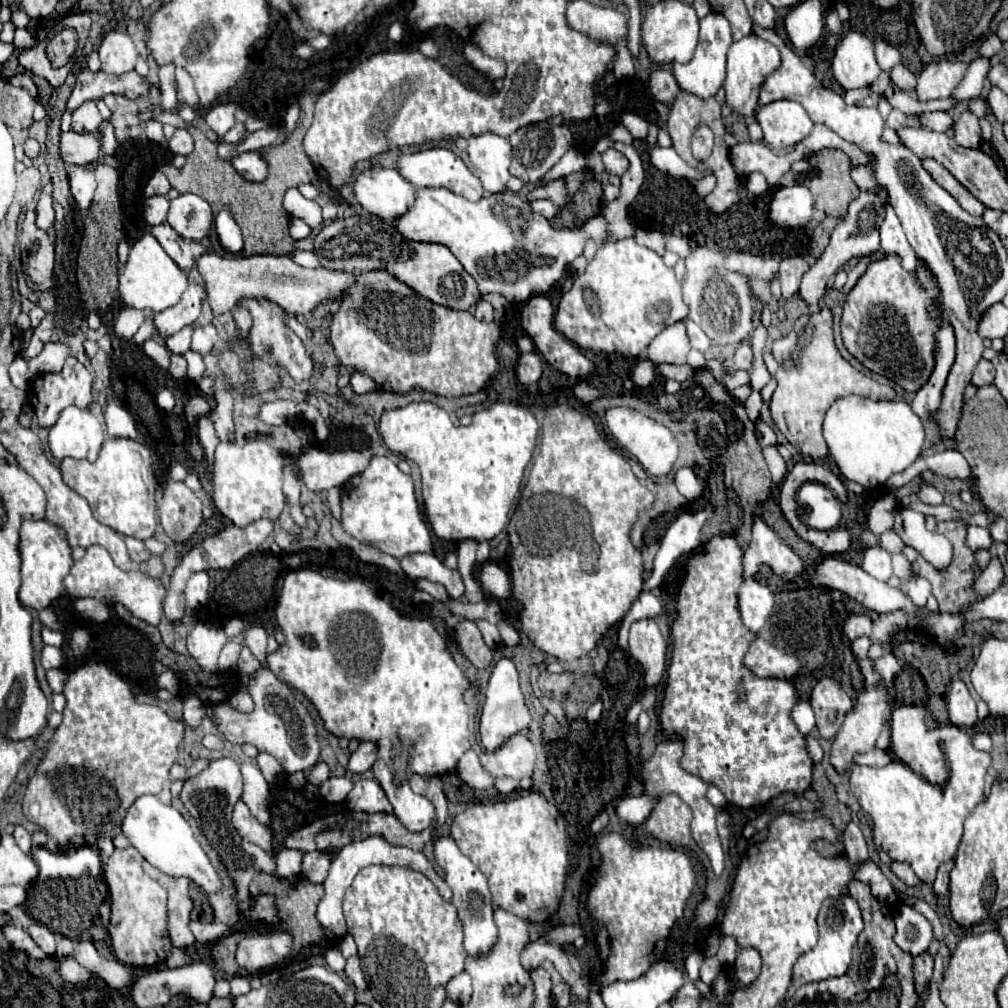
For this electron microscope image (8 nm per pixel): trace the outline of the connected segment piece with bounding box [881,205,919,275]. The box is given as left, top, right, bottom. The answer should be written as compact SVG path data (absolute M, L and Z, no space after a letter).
M891 205L887 207L887 217L881 225L881 249L883 249L883 255L897 255L901 259L901 265L905 271L909 271L913 275L917 273L919 261L917 261L915 251L911 249L911 245L903 233L903 227Z

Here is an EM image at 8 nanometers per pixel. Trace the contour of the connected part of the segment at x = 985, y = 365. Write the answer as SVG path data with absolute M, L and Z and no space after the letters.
M981 359L973 371L973 379L971 383L977 385L977 387L985 387L985 385L991 385L993 383L993 377L995 377L995 369L991 365L991 361L987 359Z

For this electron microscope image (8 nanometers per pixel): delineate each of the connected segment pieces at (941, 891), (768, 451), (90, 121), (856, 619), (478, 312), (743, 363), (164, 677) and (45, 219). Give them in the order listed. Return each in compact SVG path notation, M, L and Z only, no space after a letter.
M953 861L943 863L943 865L939 867L939 871L937 871L937 879L935 879L935 883L933 883L933 891L935 891L935 895L943 897L943 895L947 893L947 889L949 889L949 871L951 871L951 869L953 869Z
M769 445L769 447L763 447L763 455L765 455L765 461L767 461L767 467L769 467L769 473L771 473L771 481L781 485L785 475L787 475L787 463L785 459L777 453L777 447L775 445Z
M87 101L79 109L73 111L71 127L77 133L95 133L99 129L99 121L103 121L103 119L101 119L101 113L99 113L95 101Z
M851 615L845 621L845 625L843 625L843 633L845 633L845 637L849 641L853 641L857 637L869 635L871 633L871 627L873 627L873 623L871 623L869 617L865 617L865 615Z
M481 299L475 305L475 317L479 321L493 321L493 307L491 307L491 303L487 303L485 299Z
M741 343L739 347L737 347L737 351L733 353L733 359L731 359L731 363L733 363L733 367L737 367L737 369L749 369L751 367L751 347L747 345L747 343Z
M165 671L165 673L161 673L159 677L157 677L157 685L159 687L165 687L167 691L175 691L177 689L177 679L175 679L175 675L171 673L171 671Z
M47 183L43 187L43 193L39 197L39 203L37 203L37 227L39 229L49 229L53 225L53 219L55 219L55 213L53 213L53 185Z

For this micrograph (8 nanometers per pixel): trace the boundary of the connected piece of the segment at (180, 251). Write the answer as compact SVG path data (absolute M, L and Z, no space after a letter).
M167 223L157 225L151 229L153 237L161 243L161 247L165 249L165 253L179 265L179 269L183 269L183 273L191 273L193 261L197 255L201 253L209 253L211 247L205 247L203 243L193 243L193 241L185 241L181 239Z

